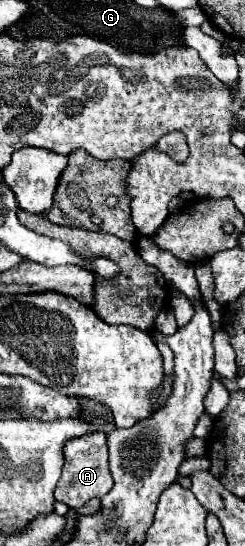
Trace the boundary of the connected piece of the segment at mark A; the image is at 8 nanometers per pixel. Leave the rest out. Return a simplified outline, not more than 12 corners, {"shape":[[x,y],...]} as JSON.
{"shape":[[105,433],[67,443],[57,501],[81,509],[111,491]]}

